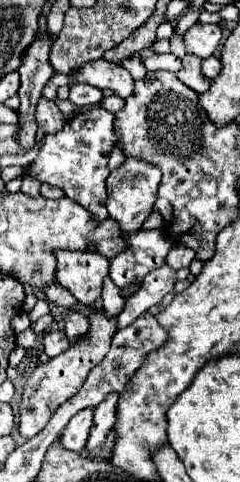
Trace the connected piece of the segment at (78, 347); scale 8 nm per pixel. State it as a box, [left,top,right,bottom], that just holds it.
[19,312,117,438]

